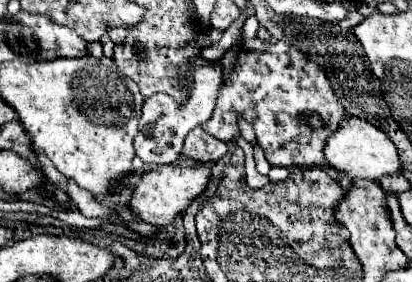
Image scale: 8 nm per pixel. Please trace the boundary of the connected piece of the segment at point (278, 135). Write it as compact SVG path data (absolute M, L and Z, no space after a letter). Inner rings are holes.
M239 39L223 59L223 85L219 89L219 99L213 117L203 123L203 129L221 141L233 139L237 129L237 115L241 113L255 129L257 143L265 151L265 159L271 165L295 169L301 165L323 165L323 137L307 133L299 125L299 113L315 109L323 113L327 125L335 125L339 117L345 117L337 95L323 69L317 63L307 61L291 43L287 41L261 41L261 39Z

